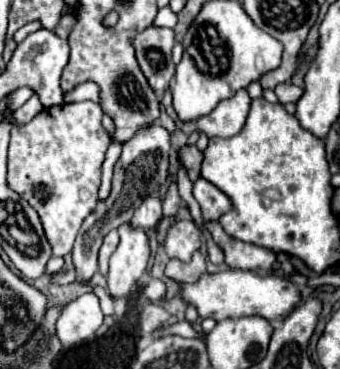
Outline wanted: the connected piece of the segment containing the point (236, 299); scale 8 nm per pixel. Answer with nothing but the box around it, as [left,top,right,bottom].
[182,270,300,322]

